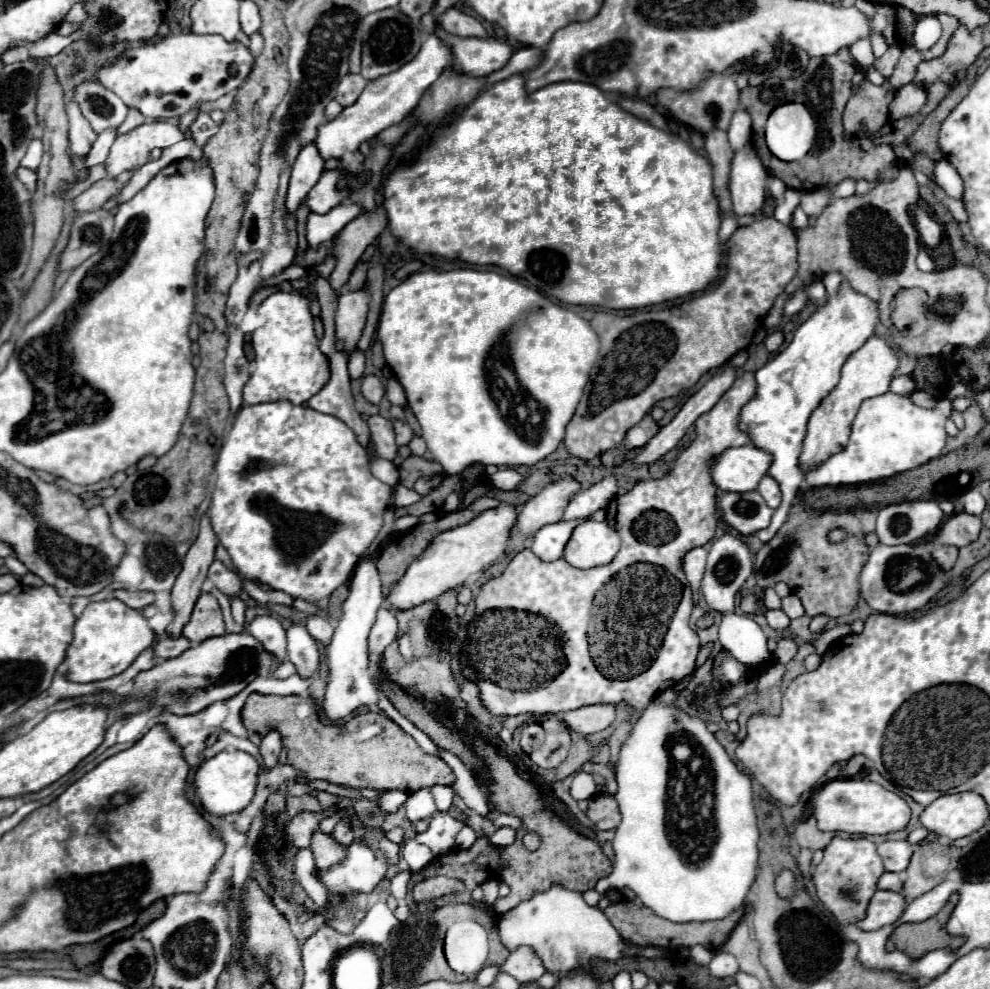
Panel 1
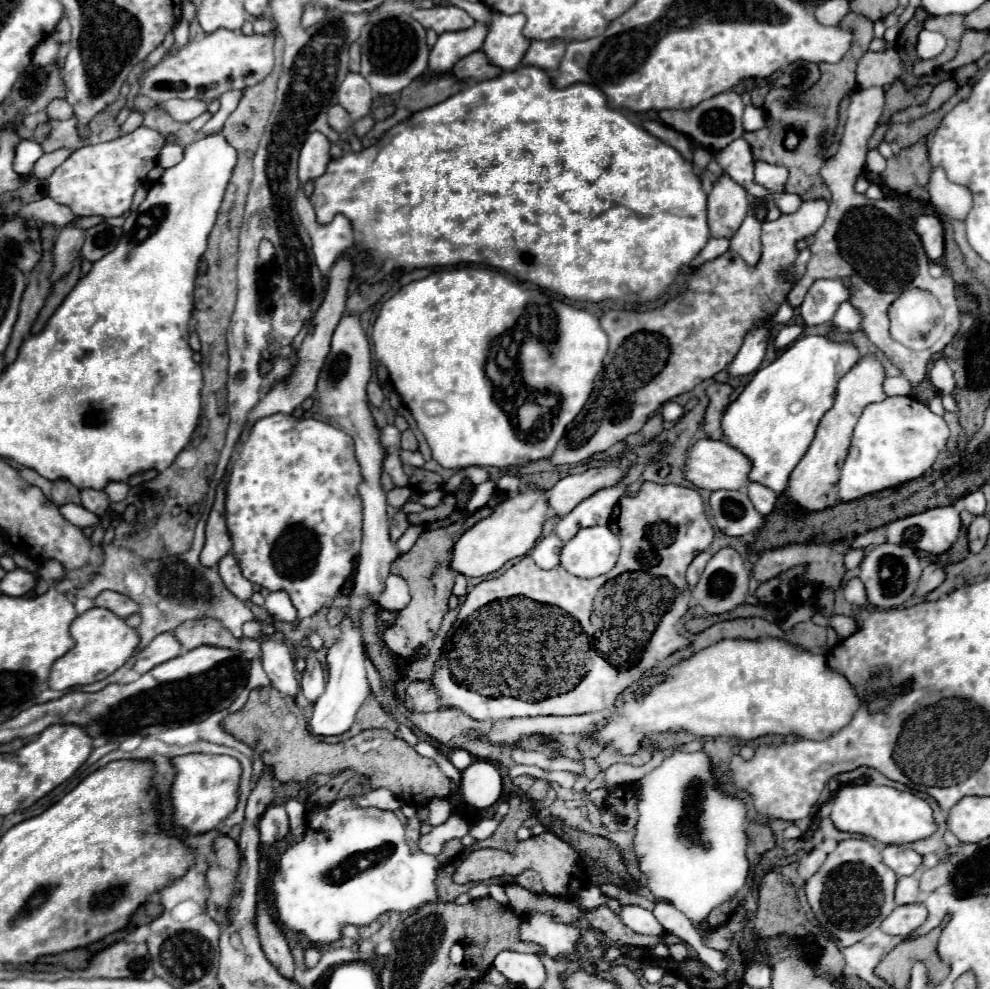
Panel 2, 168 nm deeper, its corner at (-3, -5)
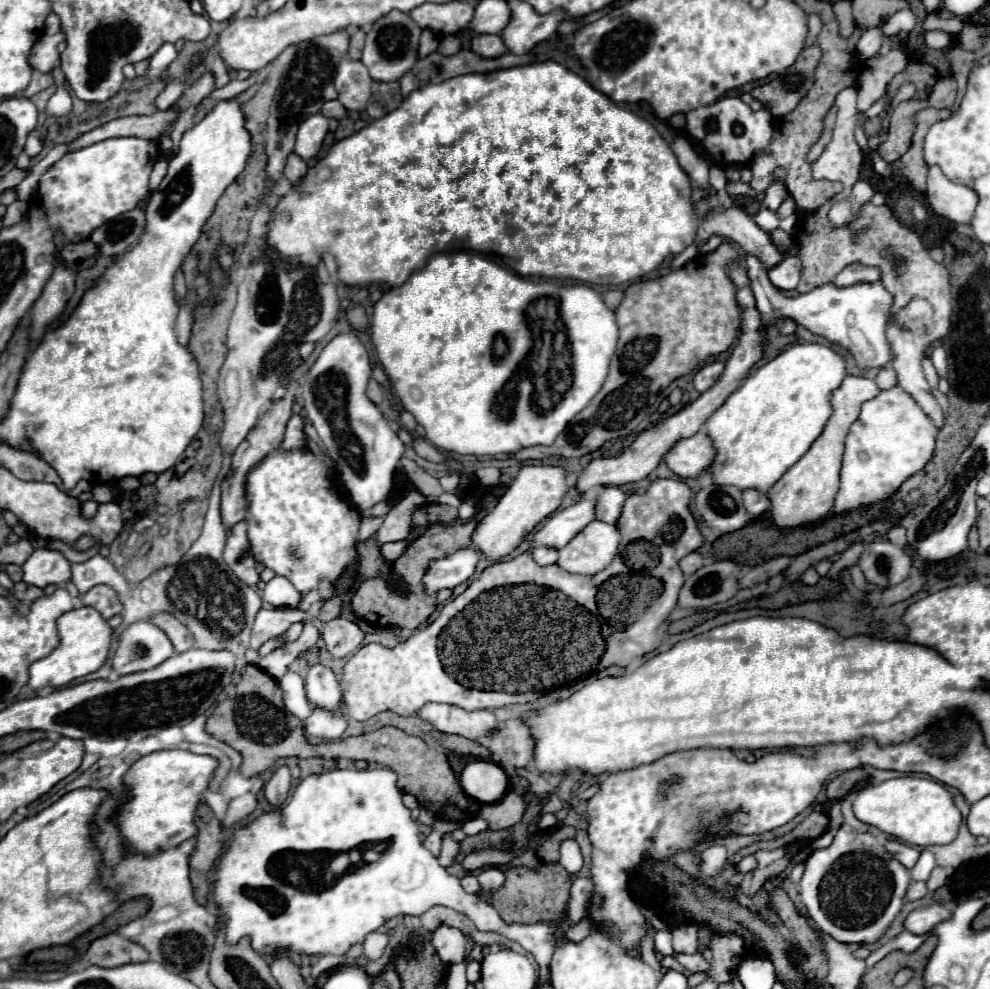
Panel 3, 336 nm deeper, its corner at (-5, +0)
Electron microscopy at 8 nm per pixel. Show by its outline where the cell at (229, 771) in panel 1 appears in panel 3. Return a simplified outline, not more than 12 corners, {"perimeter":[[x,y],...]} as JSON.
{"perimeter":[[160,750],[124,776],[128,848],[154,854],[196,836],[216,758]]}

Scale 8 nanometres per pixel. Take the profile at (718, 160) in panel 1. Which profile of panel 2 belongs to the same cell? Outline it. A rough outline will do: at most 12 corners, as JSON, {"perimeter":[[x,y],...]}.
{"perimeter":[[726,173],[708,195],[710,237],[730,239],[750,209]]}

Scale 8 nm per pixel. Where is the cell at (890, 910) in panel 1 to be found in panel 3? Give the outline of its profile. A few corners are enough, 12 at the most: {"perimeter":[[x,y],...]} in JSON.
{"perimeter":[[942,904],[916,908],[908,914],[904,928],[928,934],[950,916]]}

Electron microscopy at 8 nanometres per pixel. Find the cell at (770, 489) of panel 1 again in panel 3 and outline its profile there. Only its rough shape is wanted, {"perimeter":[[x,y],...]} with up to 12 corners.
{"perimeter":[[744,490],[750,516],[758,518],[770,508],[764,492]]}

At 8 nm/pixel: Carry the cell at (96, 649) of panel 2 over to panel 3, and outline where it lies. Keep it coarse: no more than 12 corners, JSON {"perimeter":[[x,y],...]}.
{"perimeter":[[90,606],[58,618],[58,648],[30,666],[34,690],[108,660],[112,628]]}

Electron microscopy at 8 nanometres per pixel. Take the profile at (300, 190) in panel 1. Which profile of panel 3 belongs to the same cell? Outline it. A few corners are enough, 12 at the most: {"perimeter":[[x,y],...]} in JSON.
{"perimeter":[[322,114],[300,124],[294,152],[314,158],[328,132]]}

